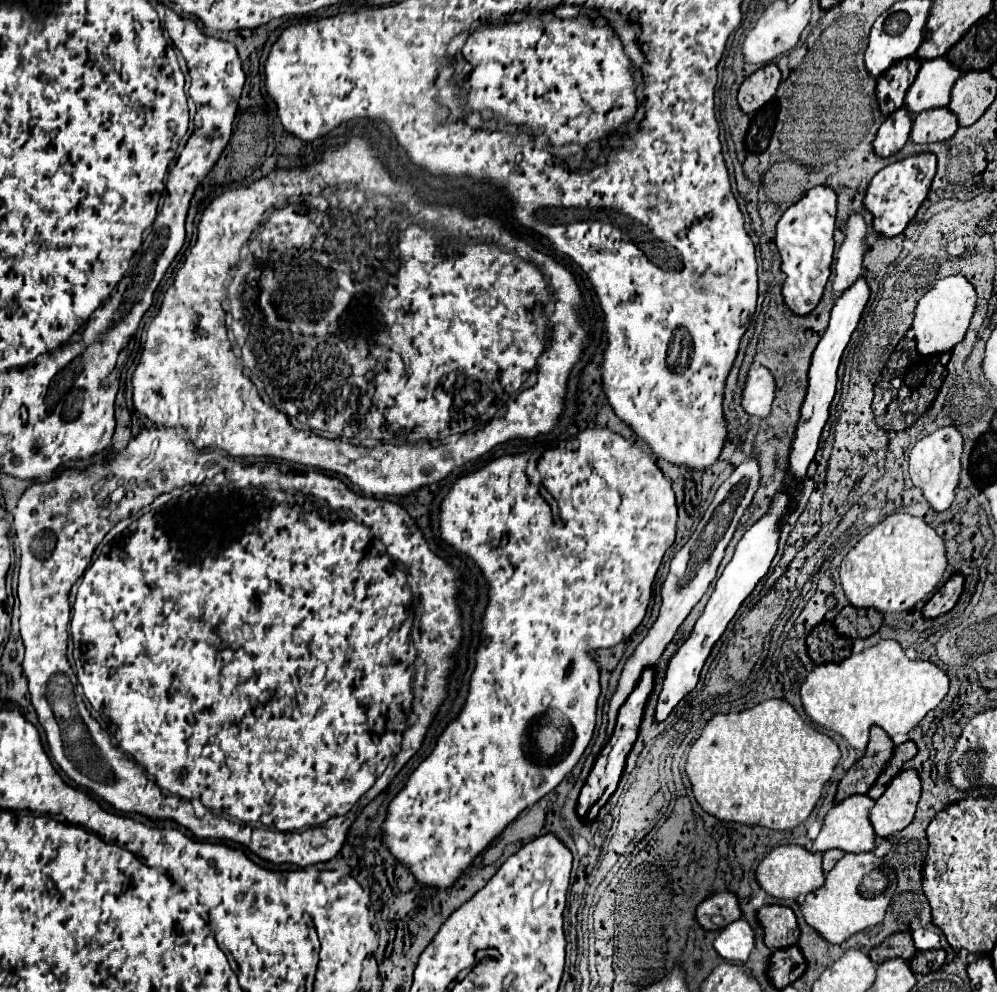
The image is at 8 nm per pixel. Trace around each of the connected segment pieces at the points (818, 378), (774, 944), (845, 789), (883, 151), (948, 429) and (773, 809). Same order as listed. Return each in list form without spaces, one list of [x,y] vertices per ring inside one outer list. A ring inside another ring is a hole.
[[[860,276],[836,300],[836,304],[832,308],[832,314],[830,314],[830,324],[828,324],[818,348],[814,350],[812,364],[810,364],[810,374],[808,374],[808,394],[806,394],[806,400],[802,404],[802,416],[800,416],[800,422],[798,422],[798,428],[796,428],[796,440],[792,444],[792,456],[790,456],[790,466],[788,466],[788,472],[792,472],[798,480],[802,480],[806,476],[806,468],[814,460],[814,454],[818,450],[820,434],[822,434],[822,428],[828,420],[830,404],[832,404],[832,398],[834,398],[834,392],[836,392],[838,366],[840,366],[842,354],[844,354],[844,350],[850,342],[850,336],[852,336],[852,332],[856,330],[856,326],[860,322],[860,316],[862,316],[862,310],[864,310],[868,298],[870,298],[870,286],[868,286],[866,278]]]
[[[762,906],[758,920],[764,928],[764,942],[770,948],[788,948],[798,942],[798,920],[788,906]]]
[[[872,728],[864,756],[858,760],[854,768],[846,772],[846,776],[838,784],[836,802],[842,802],[852,794],[866,794],[880,776],[882,768],[892,758],[892,752],[894,752],[894,742],[890,740],[890,736],[882,728]]]
[[[904,108],[892,112],[876,134],[876,140],[874,140],[876,154],[890,156],[890,154],[898,152],[906,144],[906,140],[910,136],[910,128],[912,128],[912,120],[910,120],[910,116],[906,116]]]
[[[942,426],[930,436],[922,438],[910,452],[910,478],[914,486],[922,488],[924,498],[936,512],[944,512],[956,494],[958,478],[960,478],[960,456],[964,450],[964,438],[954,426]]]
[[[770,698],[738,714],[716,714],[692,744],[686,774],[698,804],[716,818],[750,826],[758,824],[772,830],[792,830],[810,816],[838,762],[840,748],[828,734],[812,728],[784,698]]]

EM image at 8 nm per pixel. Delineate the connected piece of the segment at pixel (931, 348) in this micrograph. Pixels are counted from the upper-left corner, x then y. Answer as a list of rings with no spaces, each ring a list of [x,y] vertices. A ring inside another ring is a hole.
[[[962,274],[938,280],[934,290],[930,288],[916,306],[912,330],[914,330],[918,352],[922,356],[930,356],[930,354],[942,354],[952,350],[958,342],[964,340],[970,320],[974,316],[974,308],[976,308],[976,290]]]

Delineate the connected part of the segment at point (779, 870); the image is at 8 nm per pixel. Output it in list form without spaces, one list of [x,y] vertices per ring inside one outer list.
[[[778,846],[774,848],[756,870],[758,884],[774,898],[790,898],[802,902],[810,892],[818,890],[824,884],[824,870],[822,870],[822,854],[810,852],[804,846]]]

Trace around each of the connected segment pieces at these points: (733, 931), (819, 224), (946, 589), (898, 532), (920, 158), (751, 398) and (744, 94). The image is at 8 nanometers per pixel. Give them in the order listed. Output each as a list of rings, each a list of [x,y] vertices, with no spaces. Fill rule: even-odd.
[[[740,918],[722,928],[718,938],[714,940],[714,948],[724,960],[746,962],[750,952],[754,950],[754,930],[748,920]]]
[[[816,186],[806,192],[796,204],[792,204],[780,218],[776,226],[776,246],[782,258],[782,272],[786,280],[782,284],[782,296],[786,306],[804,316],[818,306],[826,282],[830,278],[830,264],[834,254],[834,222],[836,222],[838,194],[830,186]]]
[[[954,574],[954,576],[924,604],[922,616],[930,620],[930,618],[938,618],[938,616],[950,612],[950,610],[956,606],[960,594],[962,594],[962,586],[964,586],[964,576],[962,576],[962,574]]]
[[[904,512],[890,514],[874,530],[870,530],[842,560],[840,580],[852,606],[846,606],[838,612],[834,618],[836,630],[848,638],[872,636],[882,624],[880,612],[902,612],[924,600],[942,580],[946,566],[948,558],[944,538],[938,536],[930,524]],[[860,626],[868,626],[868,632],[858,632]]]
[[[932,152],[914,154],[882,168],[872,178],[872,186],[868,186],[868,192],[864,198],[864,206],[874,214],[874,228],[884,236],[900,234],[914,218],[924,198],[928,196],[934,174],[936,174],[936,154]]]
[[[754,362],[744,388],[744,398],[742,398],[744,410],[752,416],[766,418],[770,416],[774,396],[776,396],[776,384],[772,372],[766,366]]]
[[[776,64],[762,66],[752,76],[748,76],[738,90],[738,104],[746,114],[762,108],[774,94],[780,84],[780,70]]]

